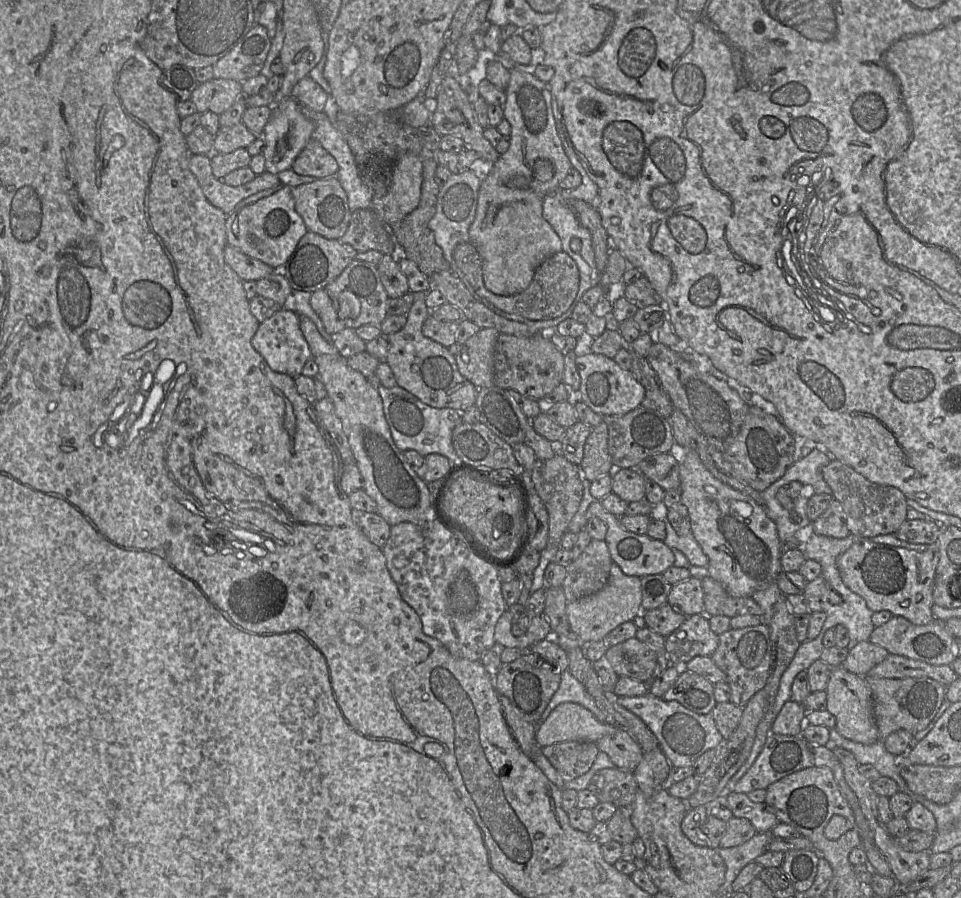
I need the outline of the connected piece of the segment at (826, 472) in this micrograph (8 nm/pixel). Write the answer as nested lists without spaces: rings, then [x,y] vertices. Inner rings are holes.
[[[831,459],[823,468],[822,474],[831,488],[831,495],[842,505],[848,516],[847,525],[850,534],[862,538],[894,534],[908,519],[907,498],[899,489],[873,483],[837,459]]]

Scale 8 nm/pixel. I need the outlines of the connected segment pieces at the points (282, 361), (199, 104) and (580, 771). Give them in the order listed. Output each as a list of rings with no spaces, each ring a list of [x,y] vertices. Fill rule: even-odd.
[[[281,307],[271,317],[261,322],[252,339],[252,345],[273,371],[293,378],[303,374],[306,365],[313,359],[300,327],[300,315],[290,308]]]
[[[212,78],[200,83],[193,91],[190,100],[196,105],[197,111],[204,113],[210,111],[220,115],[227,110],[236,100],[242,97],[242,81],[224,78]]]
[[[559,742],[540,748],[565,783],[587,773],[600,752],[594,742]]]

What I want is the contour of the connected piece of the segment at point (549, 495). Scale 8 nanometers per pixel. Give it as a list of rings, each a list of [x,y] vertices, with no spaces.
[[[559,455],[548,460],[538,460],[530,472],[534,489],[548,512],[548,542],[555,543],[557,551],[559,550],[559,542],[567,532],[582,500],[583,478],[579,466]]]

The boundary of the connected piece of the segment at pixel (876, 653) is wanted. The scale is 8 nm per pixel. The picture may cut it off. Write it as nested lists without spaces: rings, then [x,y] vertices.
[[[861,641],[848,649],[848,655],[841,667],[847,671],[865,676],[870,669],[881,663],[889,652],[870,641]]]

